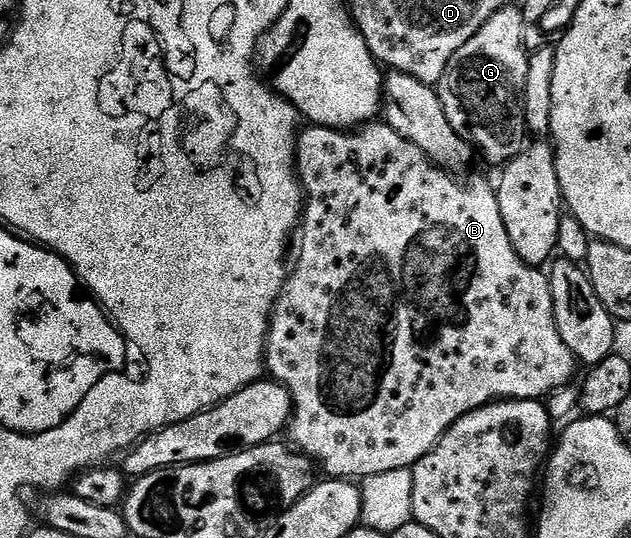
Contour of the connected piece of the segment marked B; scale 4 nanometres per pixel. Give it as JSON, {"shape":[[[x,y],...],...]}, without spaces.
{"shape":[[[372,121],[358,129],[340,129],[337,127],[317,127],[307,125],[300,130],[295,144],[295,166],[299,176],[299,182],[303,188],[305,196],[305,206],[301,216],[301,235],[303,231],[303,240],[299,243],[299,260],[293,263],[293,270],[288,274],[283,287],[279,290],[279,296],[275,298],[275,307],[271,310],[271,325],[267,329],[267,349],[265,352],[265,371],[276,383],[280,383],[284,389],[291,394],[291,422],[289,424],[289,435],[291,431],[290,442],[302,454],[306,455],[308,460],[319,462],[319,467],[327,477],[337,479],[349,479],[352,481],[362,481],[376,475],[377,473],[389,473],[393,469],[410,469],[414,467],[425,453],[429,453],[441,441],[441,437],[451,426],[461,417],[473,413],[478,407],[501,399],[538,399],[550,396],[551,392],[559,387],[566,387],[572,382],[571,378],[575,375],[577,361],[561,341],[561,333],[557,333],[557,321],[553,313],[553,297],[551,296],[551,280],[540,268],[530,267],[521,257],[517,257],[517,249],[513,249],[513,241],[509,241],[509,233],[505,229],[505,221],[501,221],[501,209],[499,208],[499,196],[496,188],[487,179],[471,179],[468,183],[462,183],[462,178],[456,177],[452,172],[436,167],[428,159],[413,141],[401,137],[385,121]]]}

